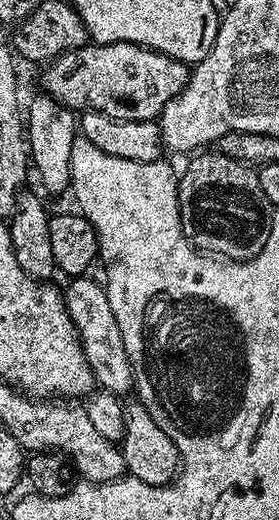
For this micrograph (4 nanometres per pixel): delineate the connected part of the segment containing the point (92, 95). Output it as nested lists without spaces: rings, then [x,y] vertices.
[[[131,42],[86,44],[73,51],[70,58],[62,56],[48,63],[46,70],[49,71],[44,87],[70,108],[88,101],[90,107],[98,110],[137,117],[148,115],[152,120],[189,83],[191,73],[186,63]]]

